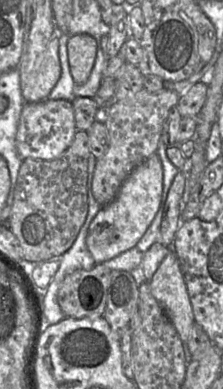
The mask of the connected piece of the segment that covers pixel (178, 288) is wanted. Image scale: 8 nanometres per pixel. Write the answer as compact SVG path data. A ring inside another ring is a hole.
M173 251L161 262L149 284L152 295L186 344L195 320L180 262Z

